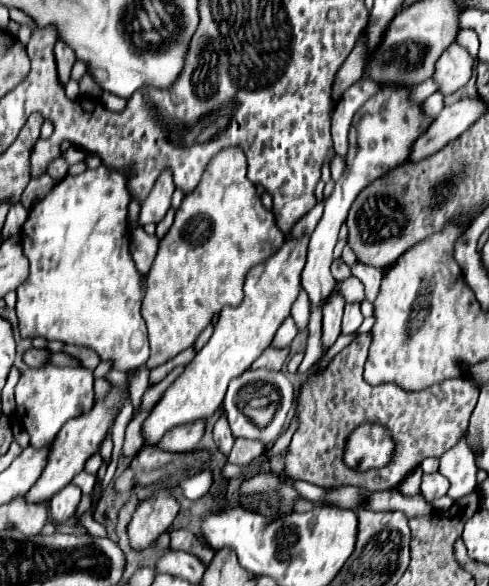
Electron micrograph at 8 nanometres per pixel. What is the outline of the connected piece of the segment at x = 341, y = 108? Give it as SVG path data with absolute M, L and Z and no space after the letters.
M359 79L355 85L351 85L341 101L335 107L333 113L333 123L331 123L331 135L335 143L335 153L345 157L349 151L349 129L353 123L355 113L361 109L365 99L369 101L373 95L377 95L381 87L377 83L369 83L369 79Z

